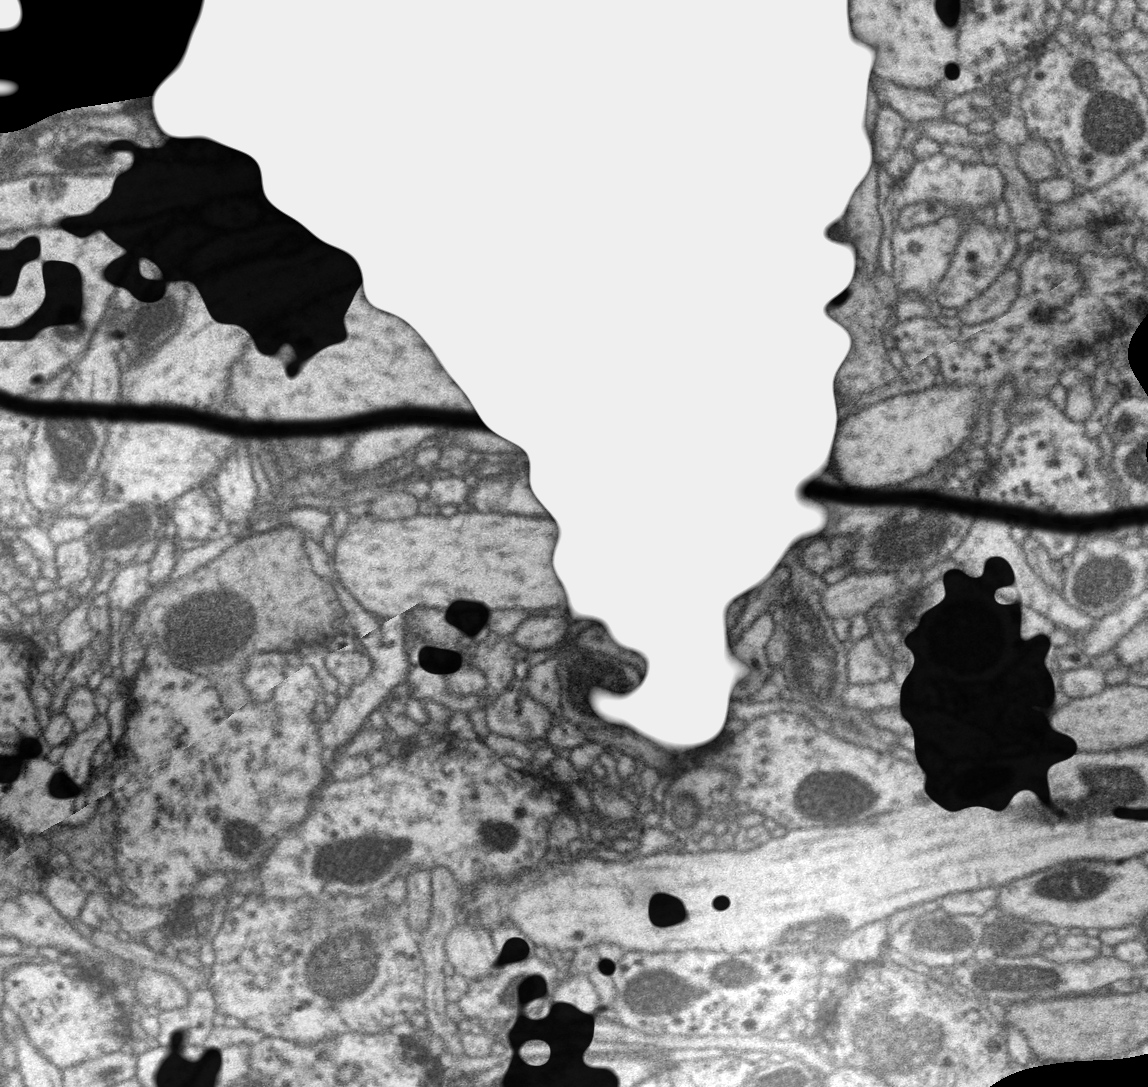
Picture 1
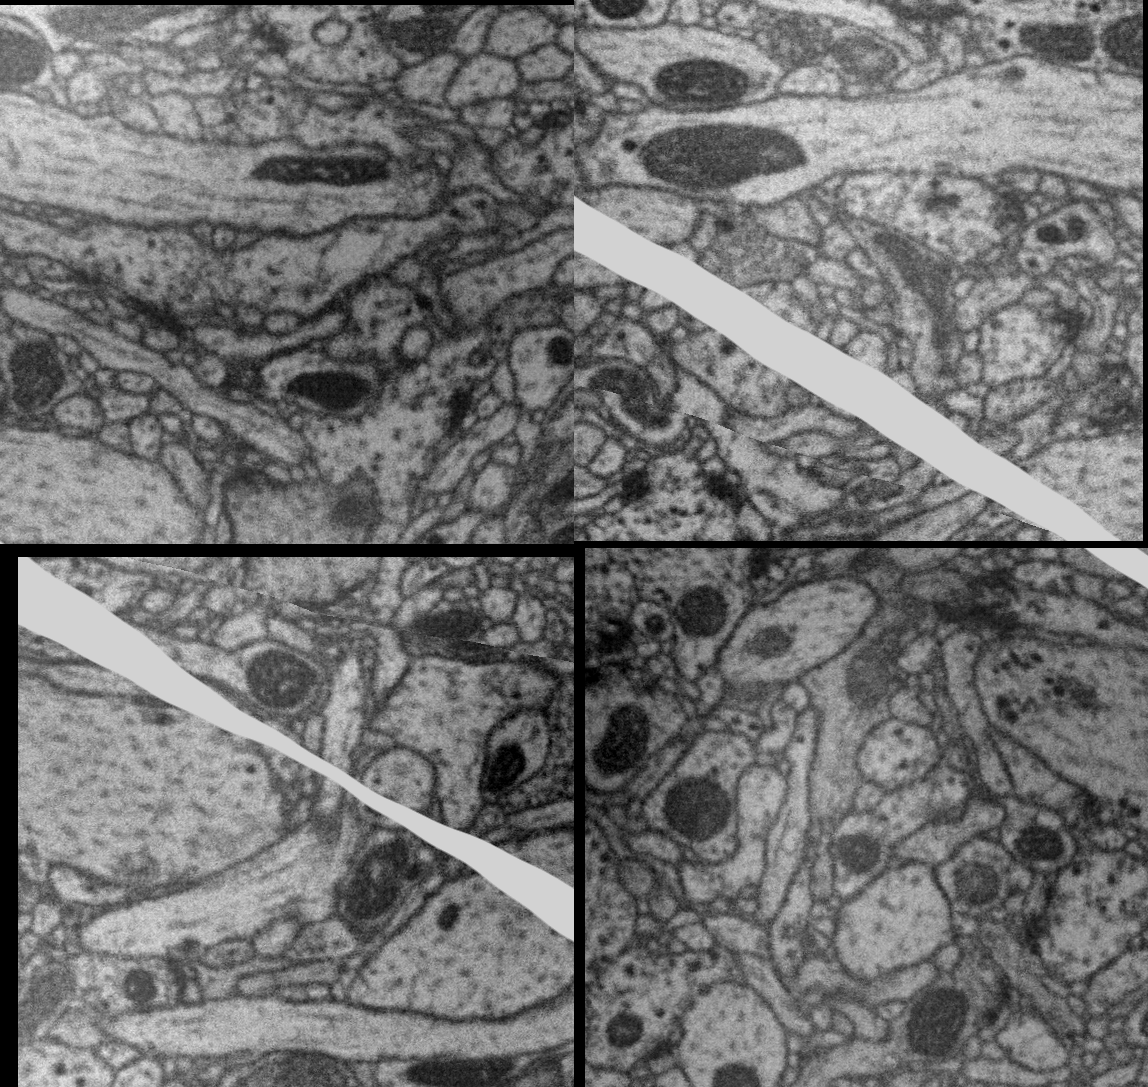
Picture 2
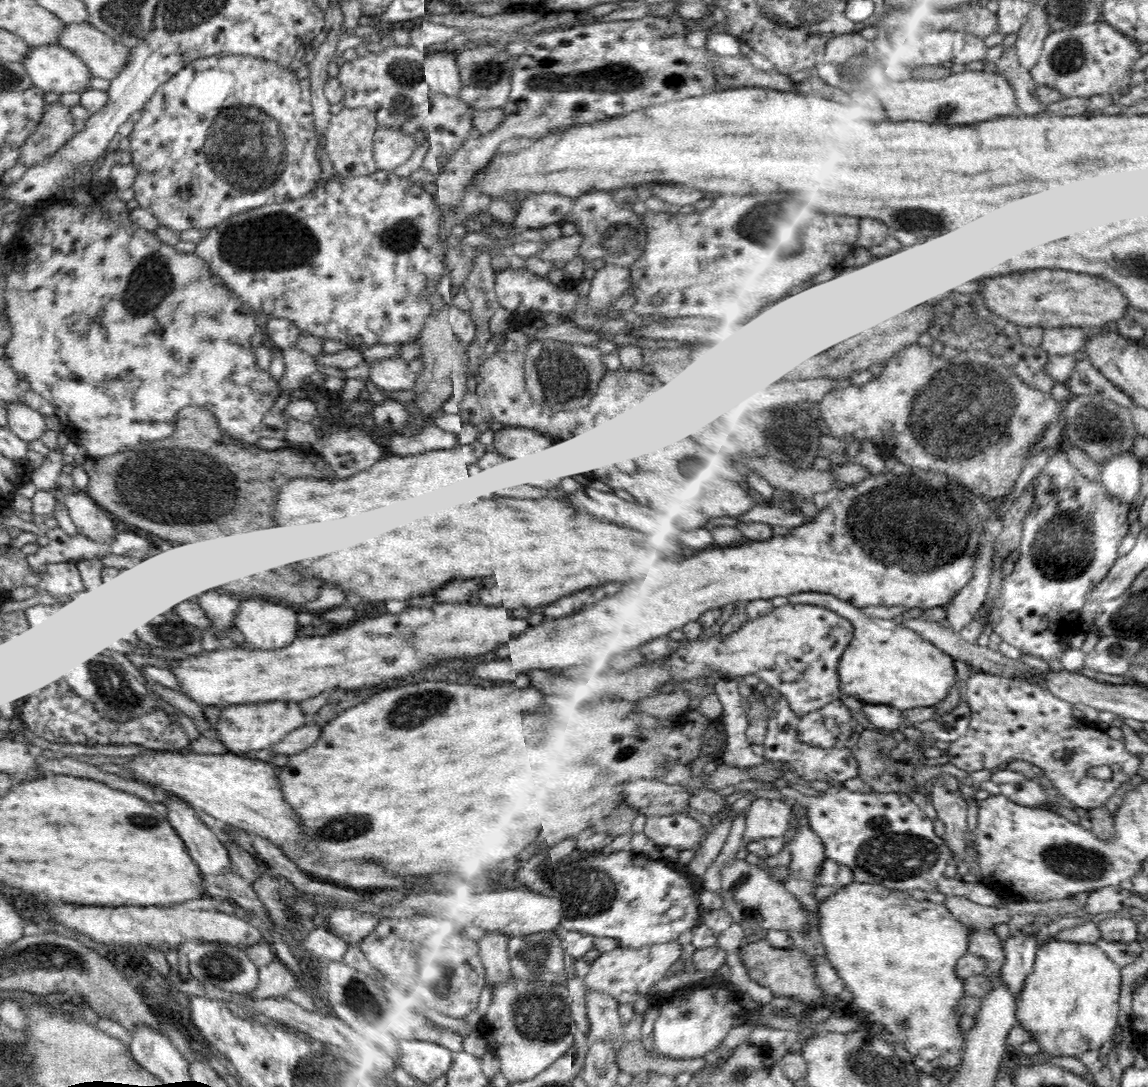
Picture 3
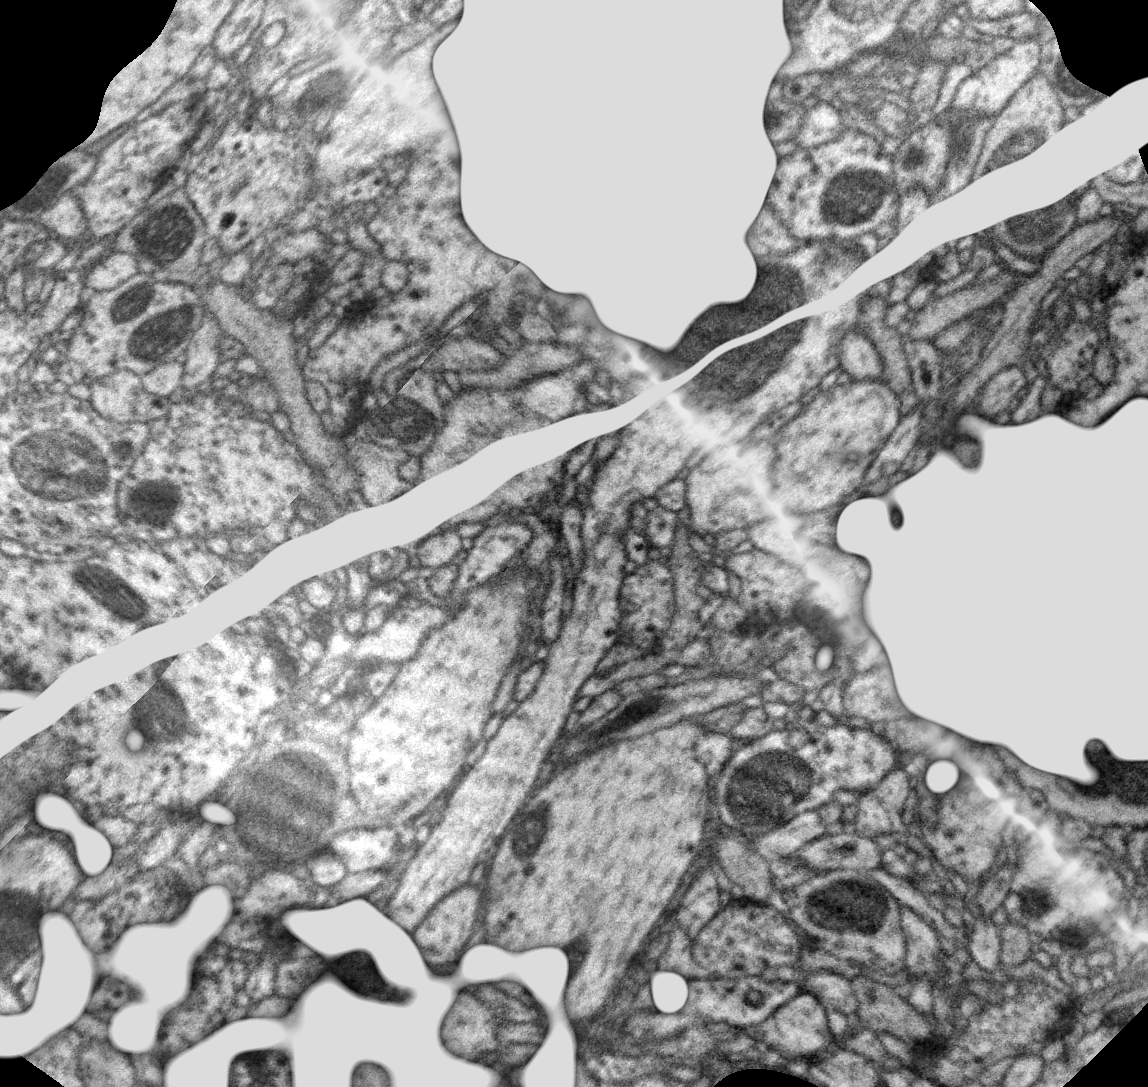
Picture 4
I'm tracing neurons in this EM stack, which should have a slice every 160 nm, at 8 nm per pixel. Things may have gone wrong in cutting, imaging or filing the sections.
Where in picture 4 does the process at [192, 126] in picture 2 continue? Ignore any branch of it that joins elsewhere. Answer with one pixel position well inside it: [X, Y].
[119, 399]

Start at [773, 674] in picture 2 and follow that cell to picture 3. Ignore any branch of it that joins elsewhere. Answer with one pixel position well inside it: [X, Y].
[884, 664]

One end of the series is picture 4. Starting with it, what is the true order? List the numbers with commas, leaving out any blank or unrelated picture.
4, 3, 1, 2

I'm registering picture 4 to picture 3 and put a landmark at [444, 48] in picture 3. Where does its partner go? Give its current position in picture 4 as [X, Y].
[120, 250]

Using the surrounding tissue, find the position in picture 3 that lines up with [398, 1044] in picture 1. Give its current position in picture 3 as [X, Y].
[280, 51]

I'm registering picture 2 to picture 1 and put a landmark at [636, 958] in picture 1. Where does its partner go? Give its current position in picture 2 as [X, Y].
[25, 99]

